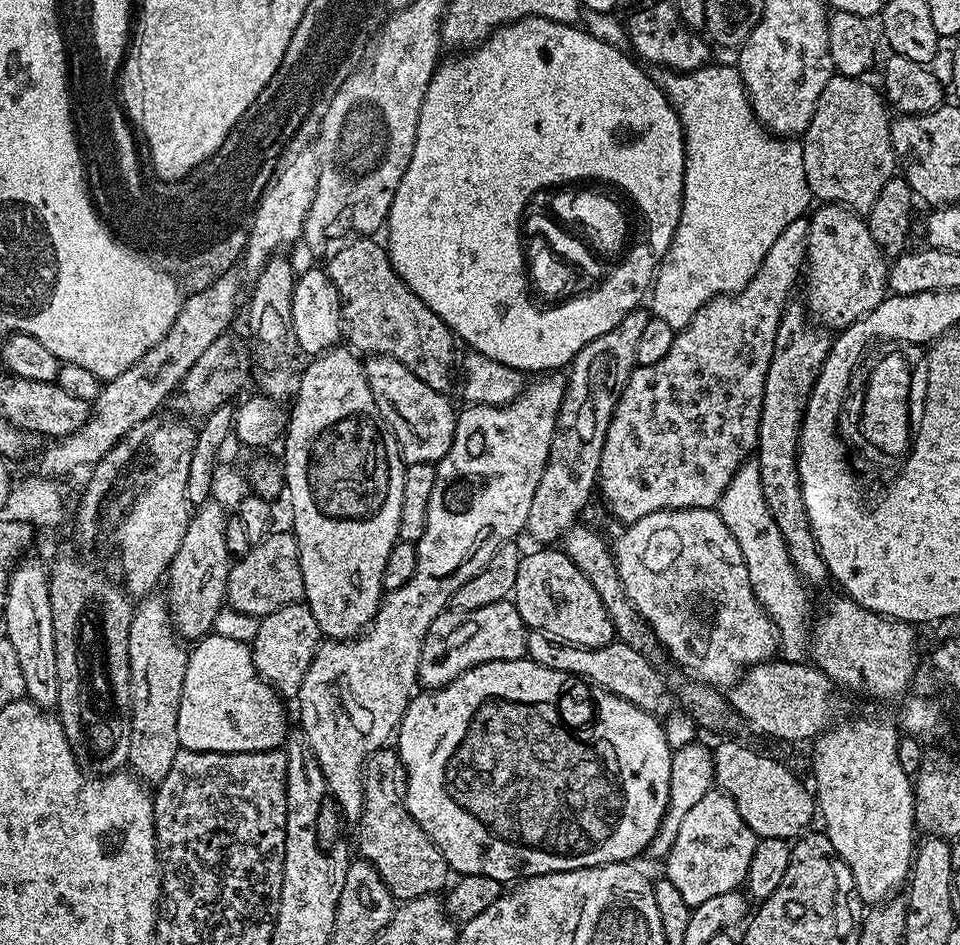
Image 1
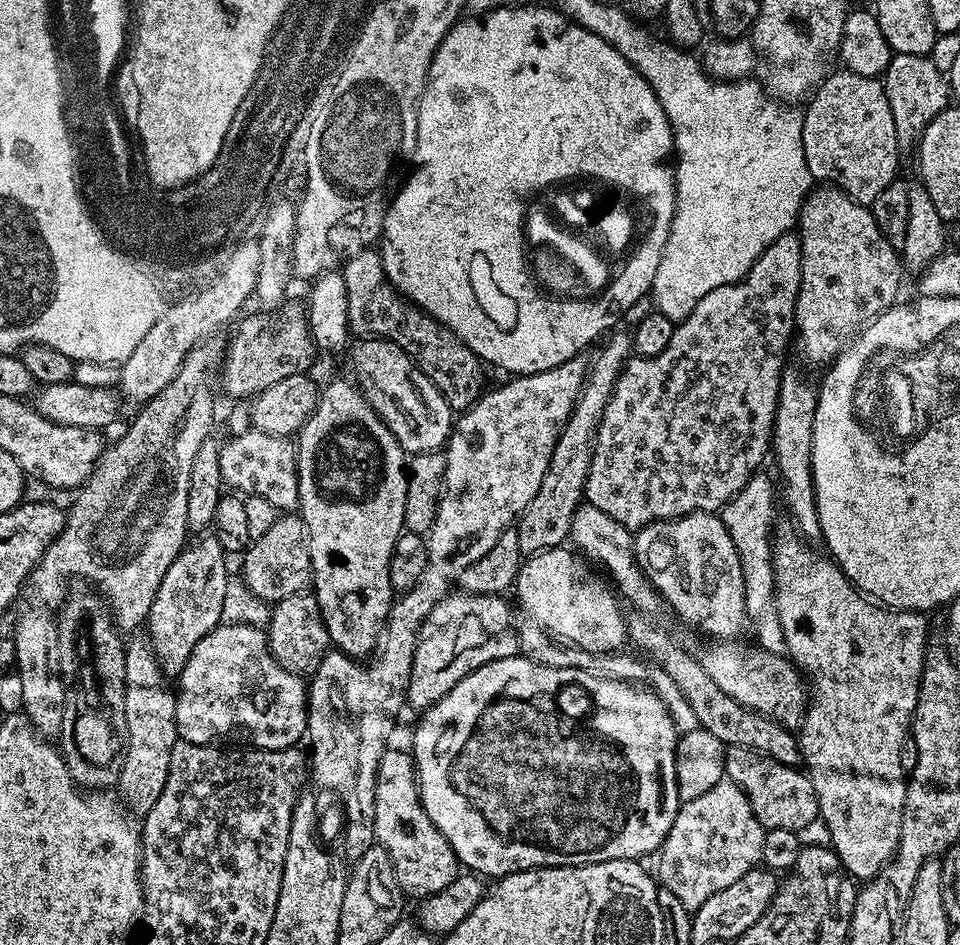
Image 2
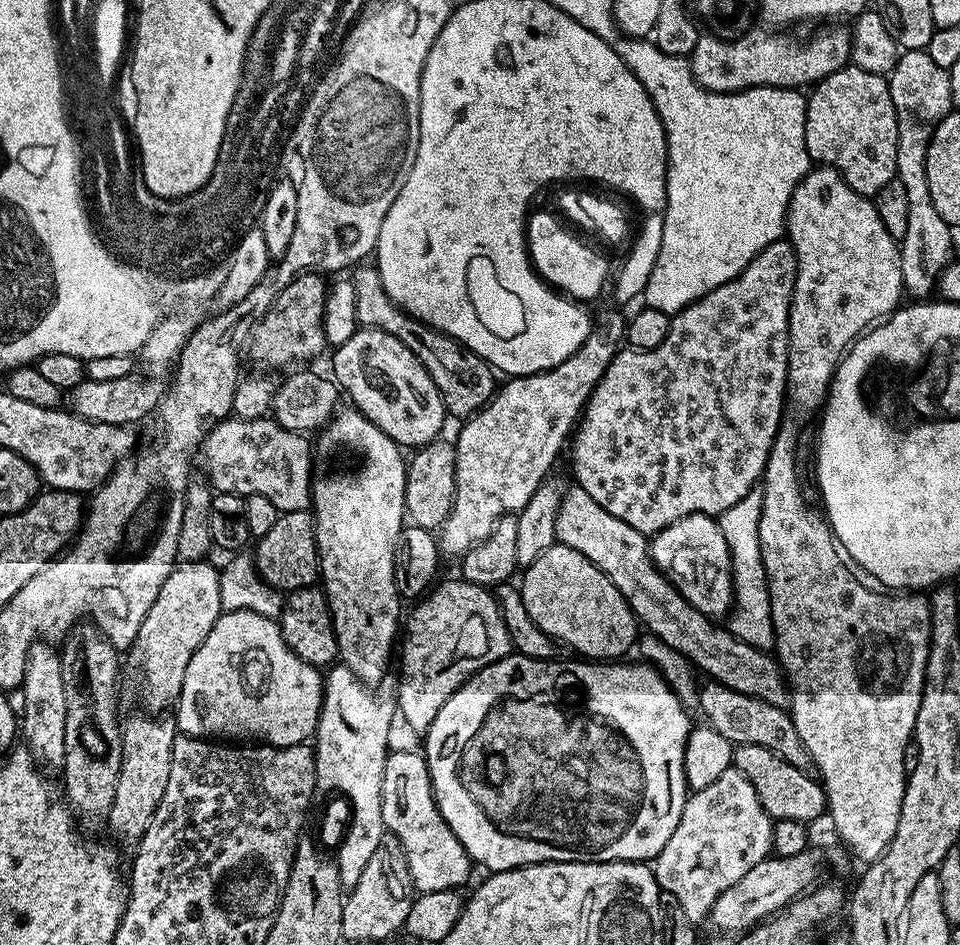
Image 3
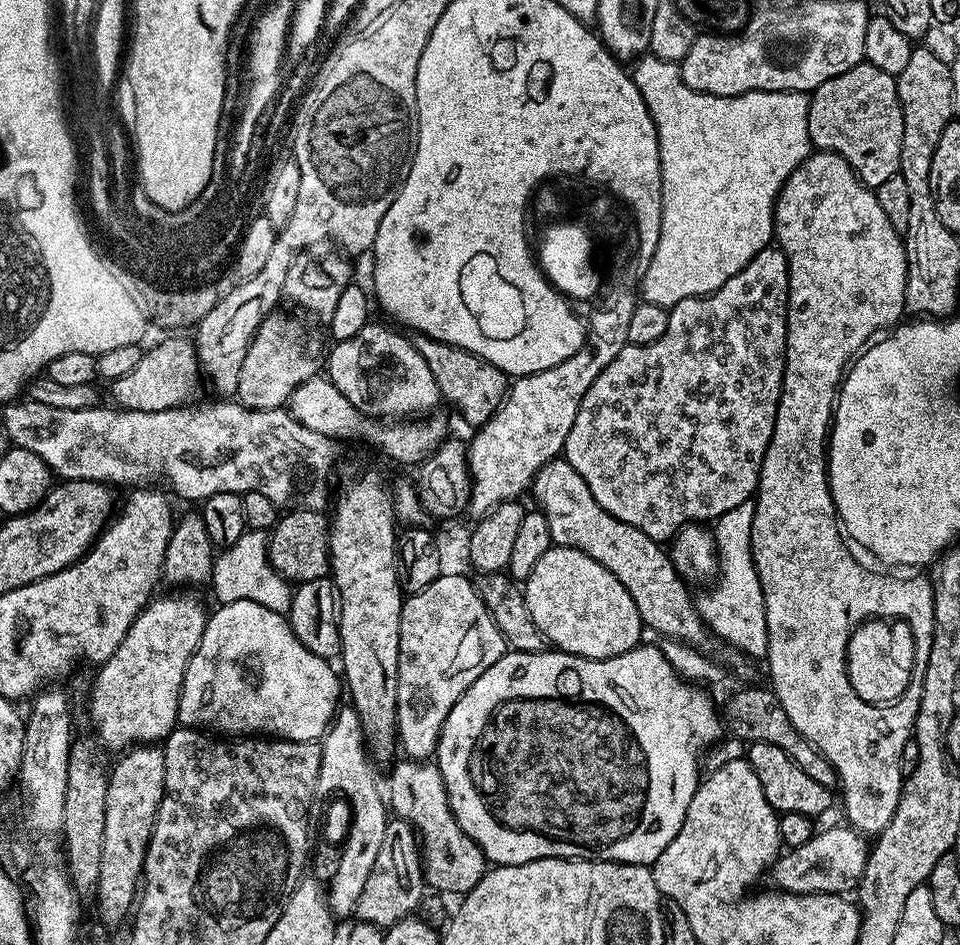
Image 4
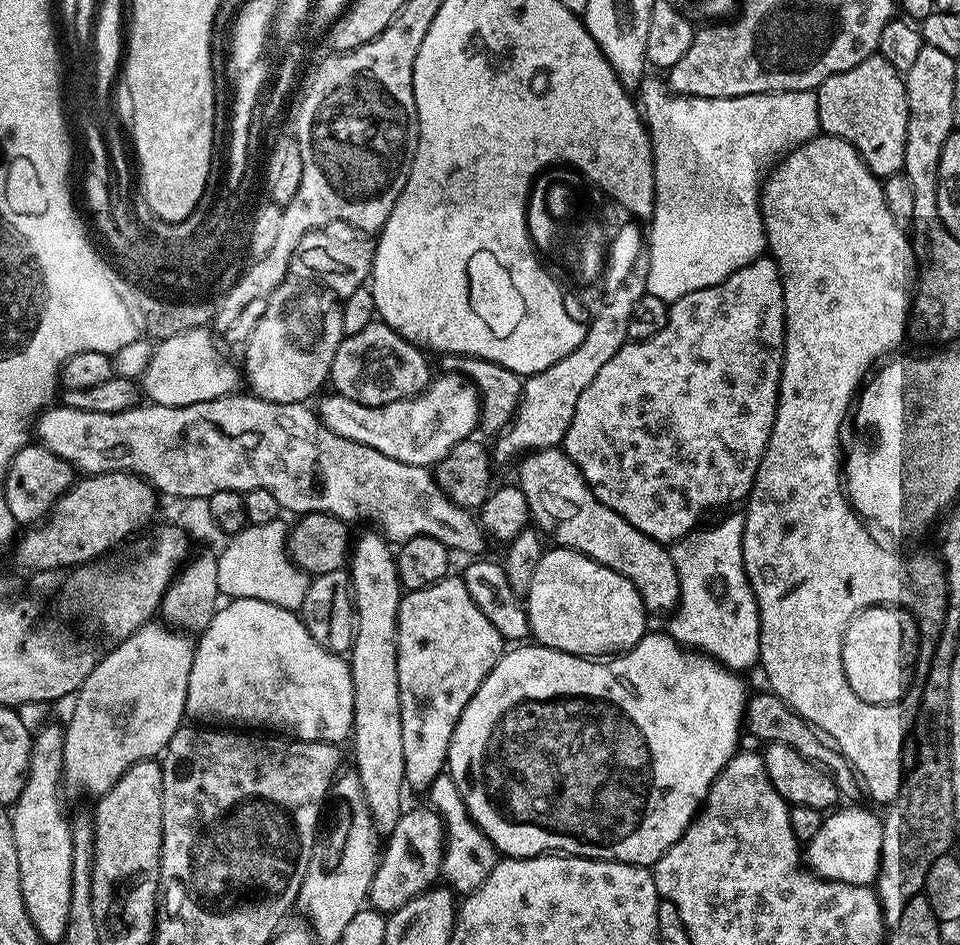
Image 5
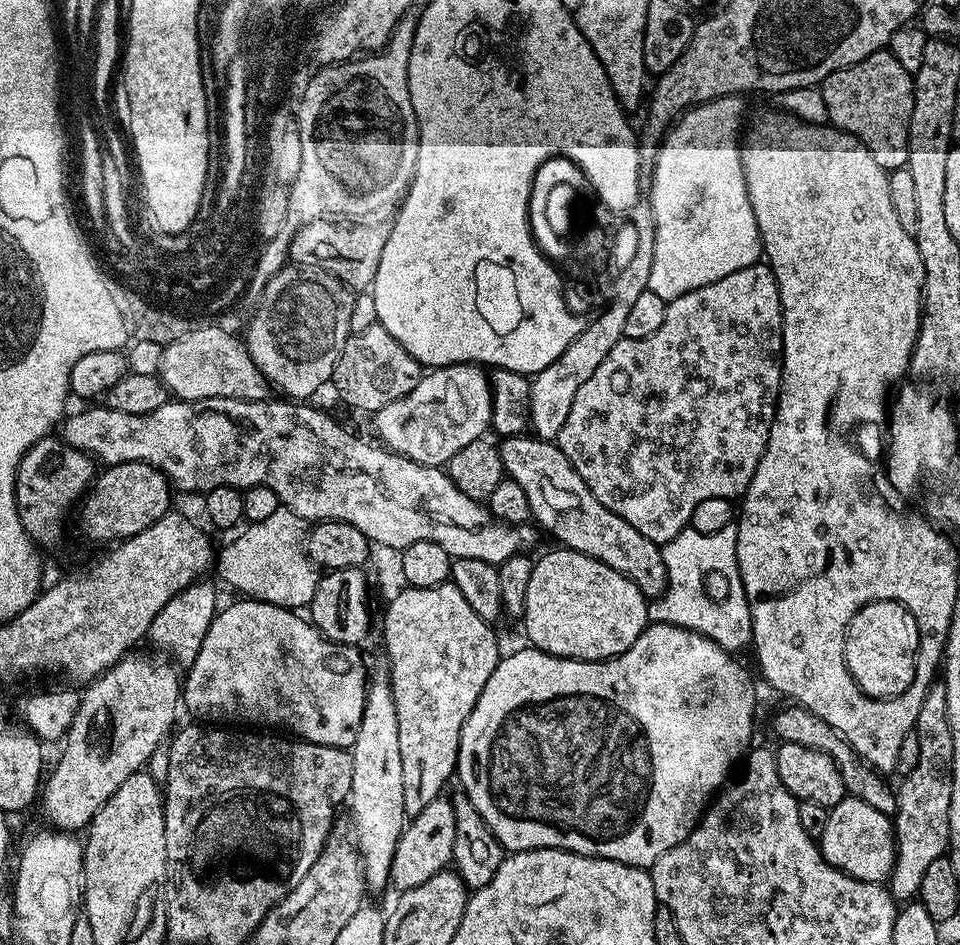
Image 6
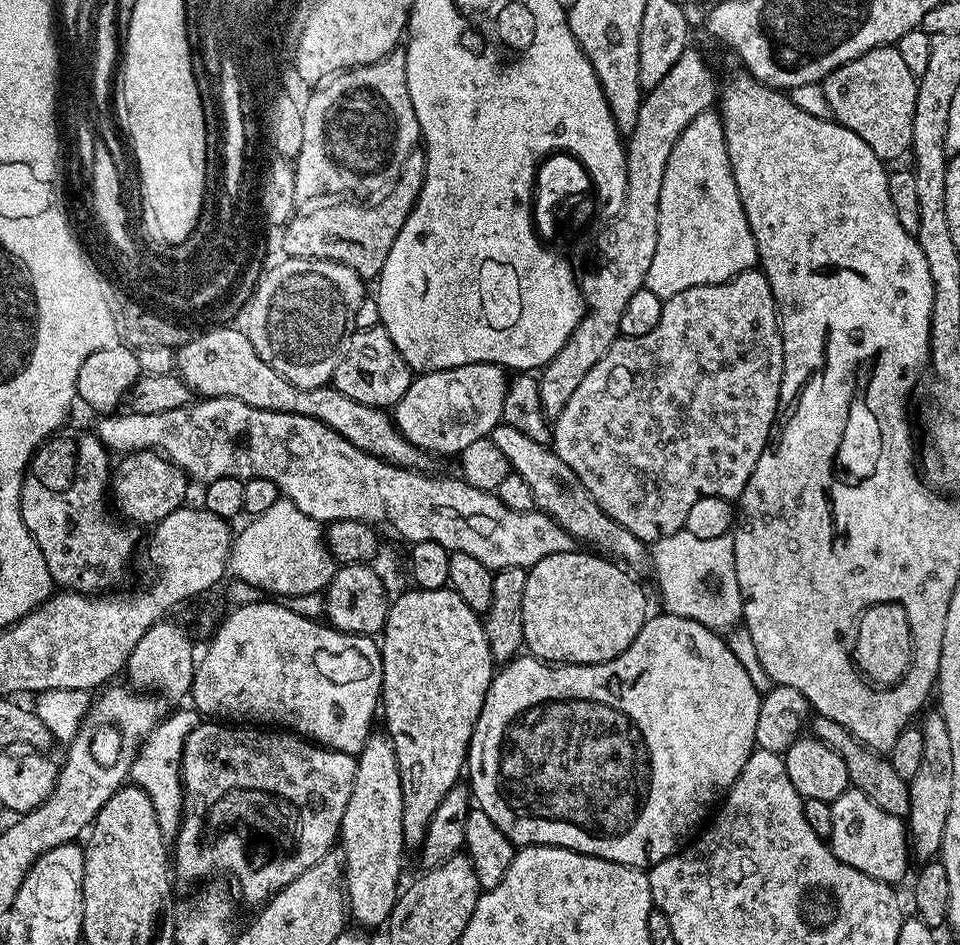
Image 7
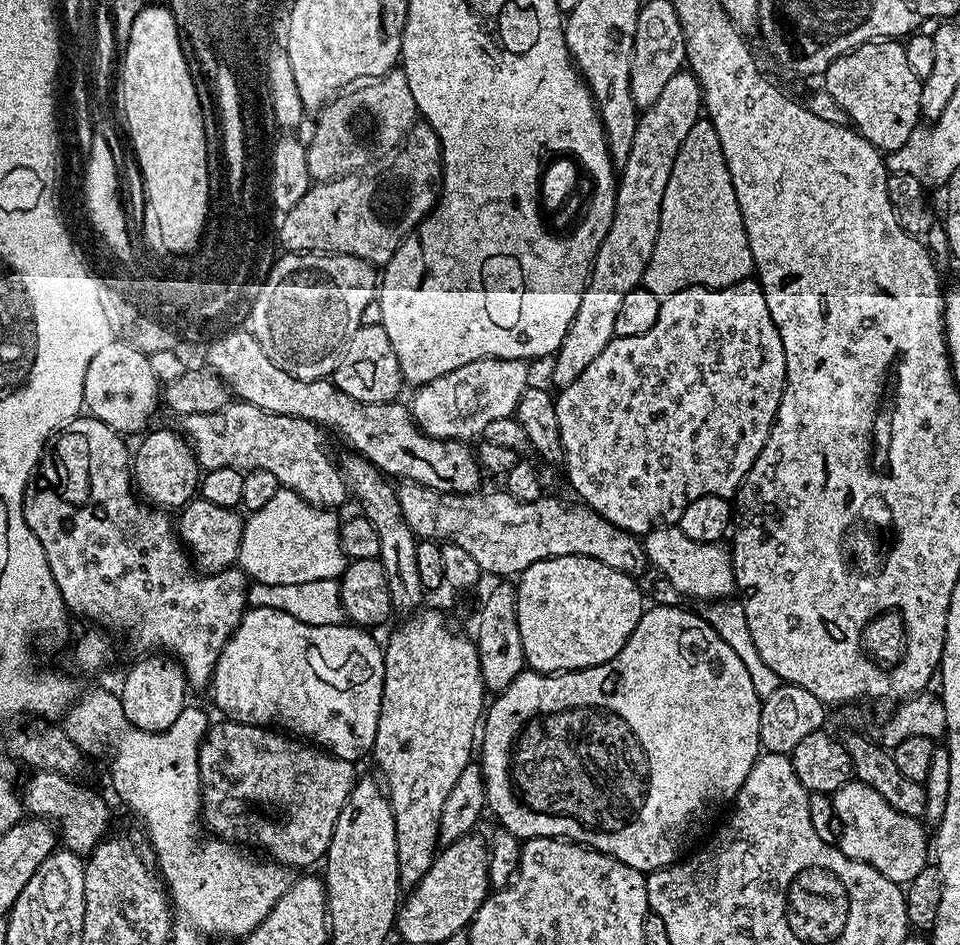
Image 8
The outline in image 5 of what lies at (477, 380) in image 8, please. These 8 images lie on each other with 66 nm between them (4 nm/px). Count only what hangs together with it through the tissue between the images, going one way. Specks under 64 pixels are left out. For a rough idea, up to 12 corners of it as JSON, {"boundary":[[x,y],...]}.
{"boundary":[[441,373],[370,407],[337,392],[334,434],[430,468],[479,427],[476,388]]}

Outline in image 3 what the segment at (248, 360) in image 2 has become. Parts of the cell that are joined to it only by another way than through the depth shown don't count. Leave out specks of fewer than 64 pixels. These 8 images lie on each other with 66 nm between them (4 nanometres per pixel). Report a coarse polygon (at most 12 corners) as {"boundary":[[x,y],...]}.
{"boundary":[[293,276],[252,327],[264,368],[300,366],[326,349],[329,285]]}

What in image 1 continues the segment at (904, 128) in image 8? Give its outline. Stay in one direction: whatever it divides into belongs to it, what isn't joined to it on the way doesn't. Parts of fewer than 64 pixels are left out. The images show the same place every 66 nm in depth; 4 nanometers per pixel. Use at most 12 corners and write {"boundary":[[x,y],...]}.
{"boundary":[[832,75],[802,133],[821,201],[871,208],[897,171],[889,105]]}

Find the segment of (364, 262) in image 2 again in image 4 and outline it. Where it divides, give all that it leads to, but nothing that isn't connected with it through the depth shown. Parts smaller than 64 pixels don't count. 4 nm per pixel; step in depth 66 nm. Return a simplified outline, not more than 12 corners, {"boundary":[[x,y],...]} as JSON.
{"boundary":[[413,335],[441,397],[480,428],[508,373],[473,352]]}

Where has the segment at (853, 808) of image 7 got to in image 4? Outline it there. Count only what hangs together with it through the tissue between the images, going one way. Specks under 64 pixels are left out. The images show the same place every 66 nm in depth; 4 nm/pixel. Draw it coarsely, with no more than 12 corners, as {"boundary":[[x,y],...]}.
{"boundary":[[851,826],[817,831],[777,856],[794,894],[859,889],[870,844]]}

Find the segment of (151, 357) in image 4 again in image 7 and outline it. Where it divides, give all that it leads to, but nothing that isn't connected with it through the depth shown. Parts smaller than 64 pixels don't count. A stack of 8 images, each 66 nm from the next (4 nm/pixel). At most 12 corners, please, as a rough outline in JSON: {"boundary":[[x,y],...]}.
{"boundary":[[212,326],[175,349],[205,397],[302,414],[389,464],[429,453],[385,409],[334,386],[300,389],[258,356],[244,330]]}

